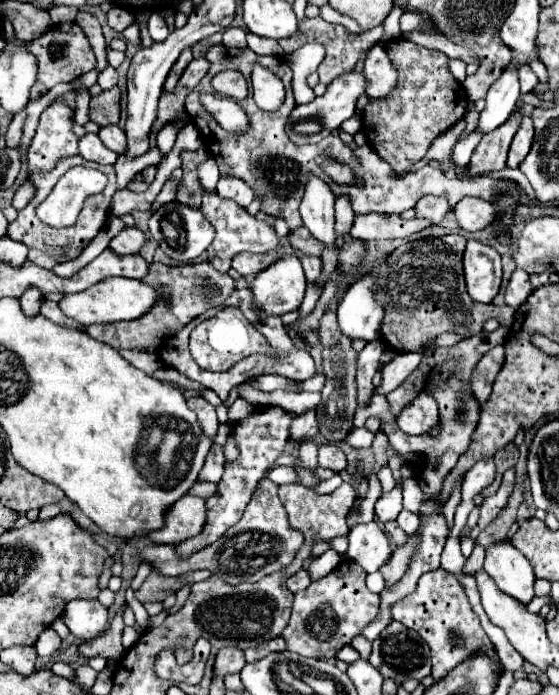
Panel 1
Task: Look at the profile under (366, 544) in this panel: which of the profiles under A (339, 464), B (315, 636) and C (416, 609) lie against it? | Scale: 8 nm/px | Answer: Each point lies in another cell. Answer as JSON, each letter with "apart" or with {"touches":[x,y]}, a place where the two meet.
{"A":"apart","B":{"touches":[357,563]},"C":"apart"}

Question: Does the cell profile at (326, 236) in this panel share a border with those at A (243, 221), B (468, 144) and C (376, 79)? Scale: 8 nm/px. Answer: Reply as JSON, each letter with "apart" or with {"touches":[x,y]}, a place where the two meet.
{"A":"apart","B":"apart","C":"apart"}

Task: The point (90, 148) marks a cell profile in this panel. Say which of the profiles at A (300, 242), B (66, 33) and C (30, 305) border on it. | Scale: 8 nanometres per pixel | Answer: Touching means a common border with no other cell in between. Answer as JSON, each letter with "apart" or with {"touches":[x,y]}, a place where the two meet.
{"A":"apart","B":"apart","C":"apart"}

